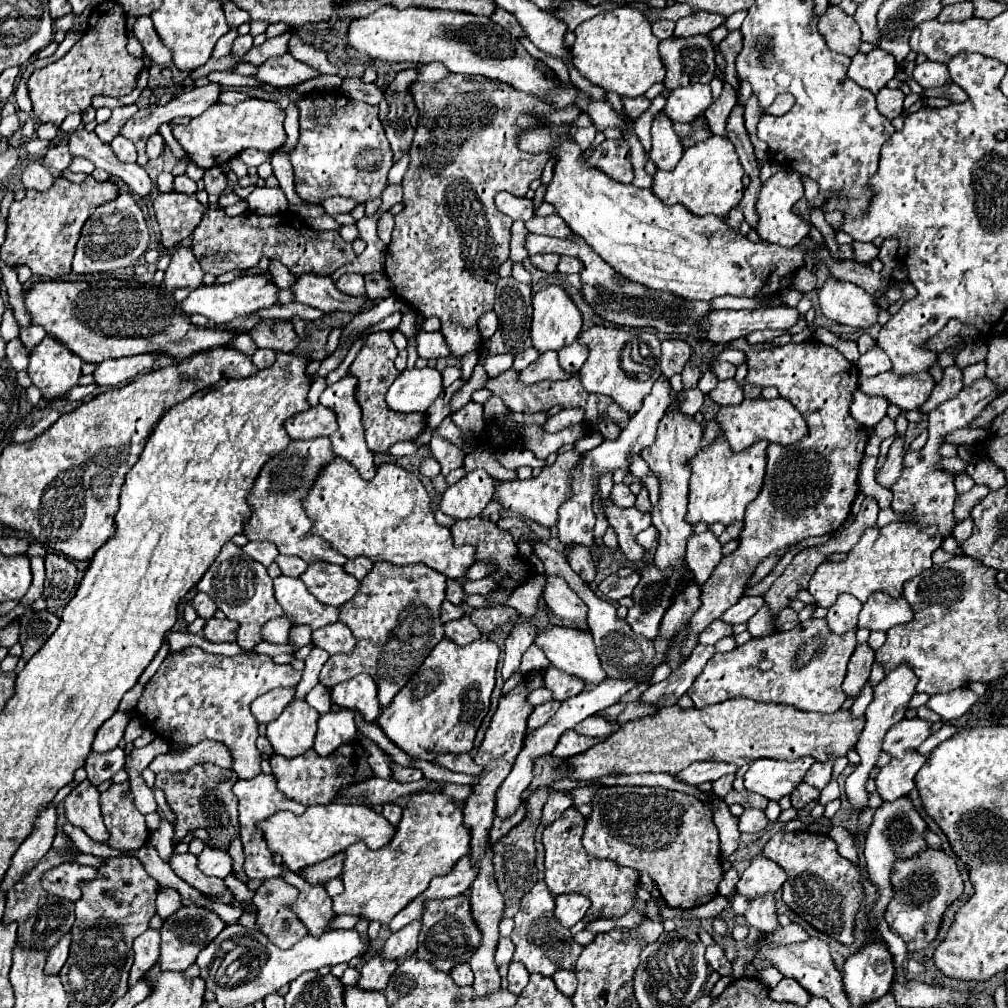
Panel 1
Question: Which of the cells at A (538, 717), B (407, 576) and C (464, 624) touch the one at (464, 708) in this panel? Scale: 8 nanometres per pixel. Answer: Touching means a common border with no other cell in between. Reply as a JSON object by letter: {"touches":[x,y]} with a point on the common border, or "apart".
{"A":"apart","B":{"touches":[413,673]},"C":{"touches":[461,645]}}

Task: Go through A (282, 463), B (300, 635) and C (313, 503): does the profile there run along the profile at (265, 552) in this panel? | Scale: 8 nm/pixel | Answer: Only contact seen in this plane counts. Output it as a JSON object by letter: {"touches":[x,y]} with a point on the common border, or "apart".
{"A":{"touches":[267,540]},"B":"apart","C":"apart"}

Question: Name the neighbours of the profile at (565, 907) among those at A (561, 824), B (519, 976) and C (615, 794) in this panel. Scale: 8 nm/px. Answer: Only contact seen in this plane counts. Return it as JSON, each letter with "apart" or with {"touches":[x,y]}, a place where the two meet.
{"A":{"touches":[581,894]},"B":"apart","C":"apart"}

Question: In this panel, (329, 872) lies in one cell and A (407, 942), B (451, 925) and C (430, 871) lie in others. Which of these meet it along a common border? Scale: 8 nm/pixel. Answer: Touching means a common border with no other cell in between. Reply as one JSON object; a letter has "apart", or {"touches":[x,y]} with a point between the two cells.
{"A":"apart","B":"apart","C":{"touches":[343,864]}}

